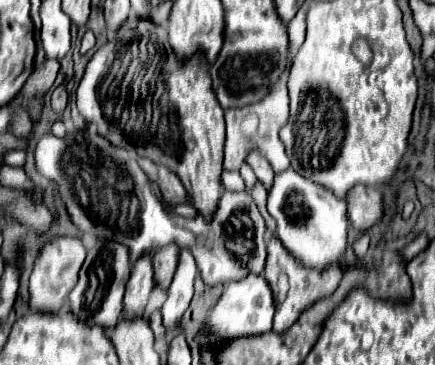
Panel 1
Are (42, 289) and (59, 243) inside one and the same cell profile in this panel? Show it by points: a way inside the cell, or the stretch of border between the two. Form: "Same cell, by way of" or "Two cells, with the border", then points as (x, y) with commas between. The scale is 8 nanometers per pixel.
Same cell, by way of (66, 254)

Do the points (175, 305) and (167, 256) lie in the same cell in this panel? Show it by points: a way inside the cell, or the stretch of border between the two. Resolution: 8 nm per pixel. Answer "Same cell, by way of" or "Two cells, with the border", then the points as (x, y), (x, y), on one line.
Two cells, with the border (167, 290), (169, 289), (169, 286), (172, 284), (173, 276), (176, 272), (177, 264), (179, 263), (179, 254), (181, 246)

